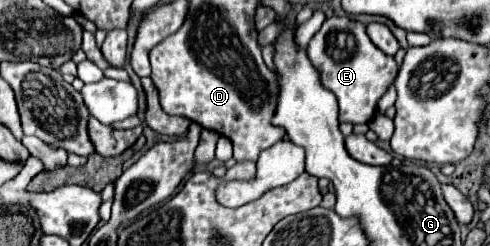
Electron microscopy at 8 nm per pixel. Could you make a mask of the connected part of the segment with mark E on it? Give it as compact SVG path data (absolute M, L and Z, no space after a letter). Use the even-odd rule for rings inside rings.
M346 16L328 18L310 40L306 52L314 68L318 68L320 72L322 86L328 88L338 100L340 122L350 122L350 124L370 122L372 116L376 114L378 100L394 82L398 66L392 56L382 56L382 52L374 48L372 40L368 40L364 24L354 22Z

